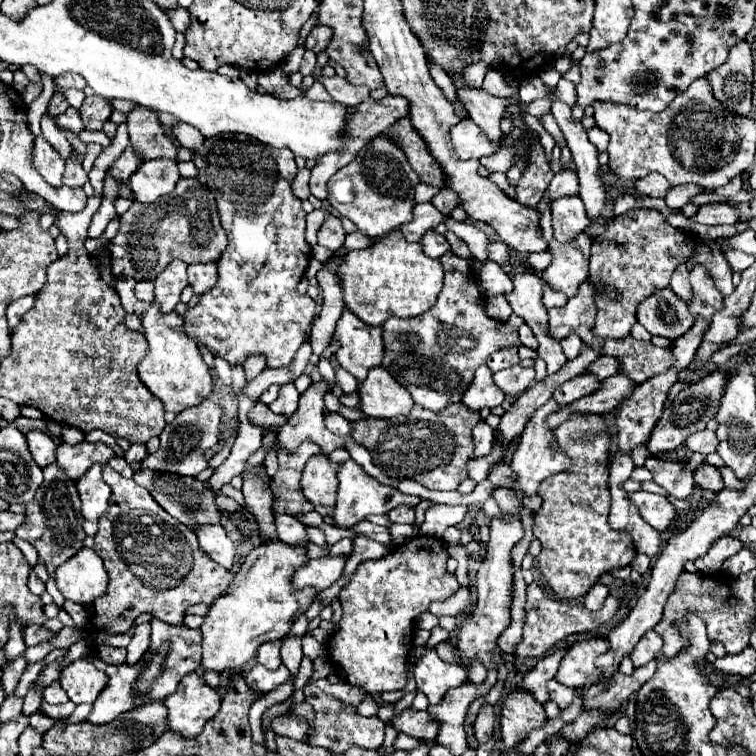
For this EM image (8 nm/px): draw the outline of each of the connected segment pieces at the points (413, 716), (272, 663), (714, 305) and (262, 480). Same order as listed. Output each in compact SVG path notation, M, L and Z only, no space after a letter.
M406 709L404 713L396 715L392 719L392 727L416 739L422 739L422 737L436 739L440 731L438 721L428 711L412 711L412 709Z
M268 641L268 643L260 645L256 661L262 663L264 667L268 667L268 669L278 669L282 665L280 647L282 647L282 641Z
M696 265L690 273L692 289L694 289L694 299L688 301L688 309L692 309L694 317L704 317L706 321L712 319L712 313L720 309L720 301L724 299L718 289L714 287L714 281L708 277L706 269Z
M264 463L254 467L252 471L244 471L242 473L244 479L244 499L246 499L246 507L248 511L256 517L260 529L262 529L262 541L274 541L276 537L276 529L274 529L274 521L272 521L272 489L270 489L270 481L264 477Z

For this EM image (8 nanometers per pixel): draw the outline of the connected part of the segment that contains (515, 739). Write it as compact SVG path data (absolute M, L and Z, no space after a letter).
M516 689L504 699L500 715L502 741L506 749L514 749L528 737L532 729L542 727L542 723L546 721L544 707L532 701L532 695L524 693L522 689Z

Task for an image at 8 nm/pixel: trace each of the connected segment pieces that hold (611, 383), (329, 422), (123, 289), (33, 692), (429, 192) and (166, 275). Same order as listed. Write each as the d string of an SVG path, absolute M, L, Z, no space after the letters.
M618 373L616 377L608 377L608 379L602 381L602 387L598 389L598 393L592 393L590 397L582 397L580 401L574 401L572 405L566 405L560 411L552 413L552 417L548 417L548 427L556 429L562 421L568 419L568 415L572 415L576 411L582 411L582 413L612 413L624 399L628 399L632 395L636 385L638 383L634 383L624 373Z
M326 413L324 417L326 427L336 433L336 435L350 435L350 421L346 421L342 415L338 413Z
M120 275L114 277L114 289L120 295L120 301L122 301L124 309L128 313L140 313L144 317L144 309L148 309L148 303L136 301L134 285L136 285L136 279L134 277L120 277Z
M32 687L32 689L28 691L28 695L24 697L22 713L24 713L26 717L30 717L34 711L38 711L38 709L40 709L40 705L42 705L42 689Z
M420 183L416 185L416 203L422 203L422 201L430 201L440 189L432 189L430 185L426 183Z
M172 261L162 273L160 277L156 277L156 301L162 307L162 313L170 313L174 311L174 307L180 301L180 293L182 289L188 285L188 277L186 277L186 263L184 261Z

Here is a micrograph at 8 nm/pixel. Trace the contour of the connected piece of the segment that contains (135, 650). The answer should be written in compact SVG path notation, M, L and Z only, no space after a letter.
M142 623L136 627L132 641L128 645L128 663L136 663L148 649L150 645L150 623Z

